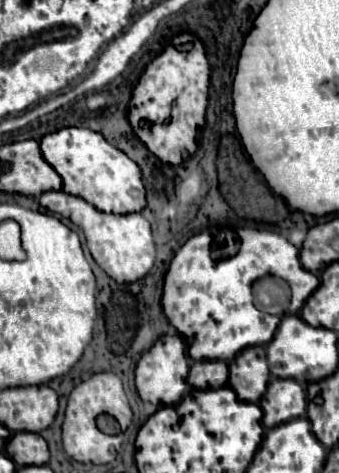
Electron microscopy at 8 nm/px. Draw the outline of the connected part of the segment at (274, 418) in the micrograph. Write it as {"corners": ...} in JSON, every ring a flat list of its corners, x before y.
{"corners":[[273,379,259,401,267,429,305,415,305,389,295,379]]}

